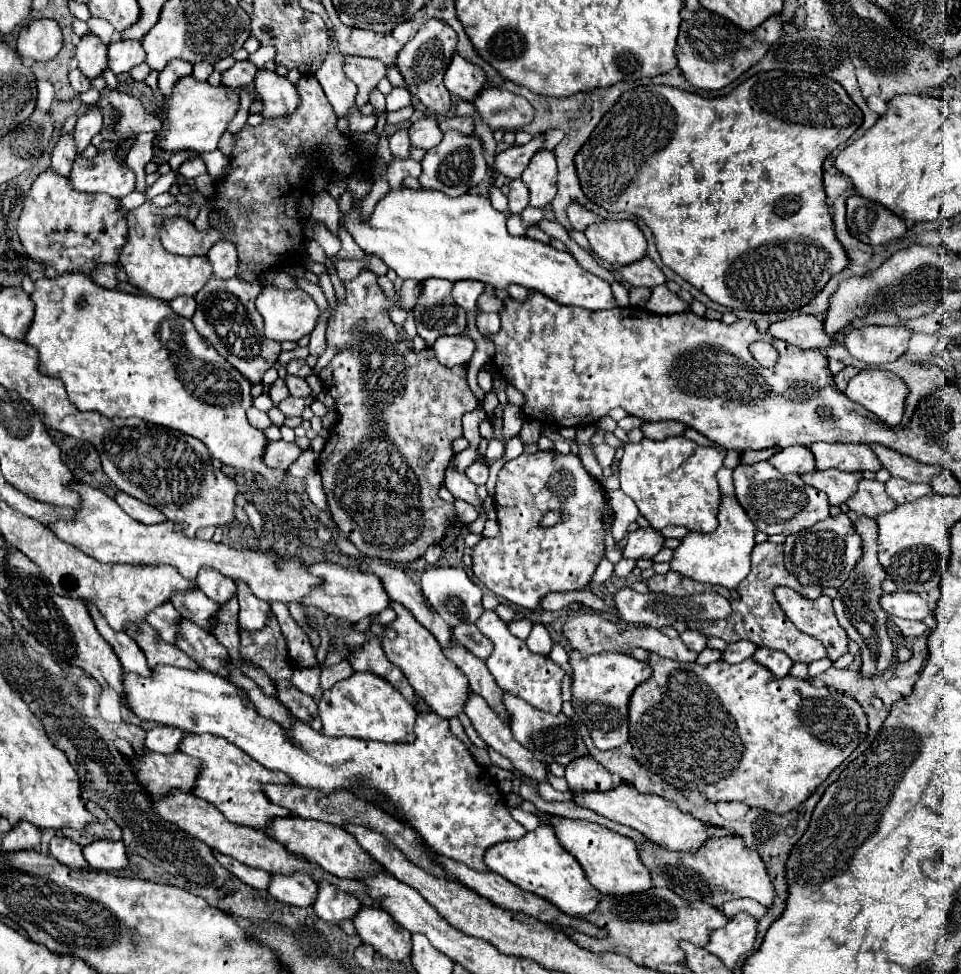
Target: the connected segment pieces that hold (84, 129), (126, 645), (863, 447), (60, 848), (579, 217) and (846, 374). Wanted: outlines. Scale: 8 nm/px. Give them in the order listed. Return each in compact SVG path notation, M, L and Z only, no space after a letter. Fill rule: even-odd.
M91 106L83 116L77 118L73 138L75 138L75 146L79 154L89 146L91 138L97 132L101 132L101 128L103 128L103 110L97 106Z
M87 604L87 606L89 606L89 614L91 614L91 618L93 618L93 622L95 622L99 634L113 646L113 650L115 650L115 654L117 654L121 666L123 666L123 670L125 670L127 674L129 674L129 672L141 674L141 676L145 676L145 678L151 676L151 668L147 666L147 660L145 660L141 648L137 646L137 642L135 642L129 634L125 634L125 632L115 632L115 630L103 620L103 616L99 614L99 610L97 610L93 604Z
M815 442L809 446L809 450L815 456L817 470L827 468L839 468L839 470L871 470L877 472L881 468L881 462L871 452L867 444L827 444L827 442Z
M55 836L49 842L49 852L53 858L57 858L59 862L63 862L65 866L69 866L73 870L89 870L89 864L83 856L81 846L65 836Z
M571 202L571 204L569 204L567 214L569 214L569 222L571 222L573 230L585 230L589 224L593 224L593 222L599 222L599 220L601 220L601 216L599 216L599 214L591 212L591 210L583 208L581 204L575 204L575 202Z
M847 366L843 372L839 372L839 374L835 376L835 384L837 384L837 388L839 388L841 392L845 392L847 382L849 382L857 372L859 372L859 370L857 370L857 368L853 368L853 366Z

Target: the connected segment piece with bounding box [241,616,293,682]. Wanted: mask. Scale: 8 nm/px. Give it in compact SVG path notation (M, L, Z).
M275 616L273 620L269 620L267 628L259 632L241 630L241 654L245 660L251 660L259 668L263 668L275 682L291 678L293 662L287 656L285 638Z

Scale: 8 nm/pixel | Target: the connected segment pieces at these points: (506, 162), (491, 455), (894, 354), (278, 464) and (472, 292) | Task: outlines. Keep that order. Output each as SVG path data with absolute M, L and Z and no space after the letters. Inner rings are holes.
M537 136L533 138L529 144L525 146L511 146L507 150L503 150L501 154L497 154L495 158L495 170L507 178L521 178L523 170L527 168L531 156L539 150L545 150L545 138Z
M488 440L488 447L485 454L487 460L499 459L504 453L504 444L500 440Z
M865 326L851 330L843 344L849 354L865 364L893 362L907 352L911 330L905 326Z
M277 440L277 442L267 442L267 448L263 452L263 462L271 468L281 468L287 470L291 462L297 460L297 456L301 454L297 444L285 442L285 440Z
M463 280L463 282L455 282L453 284L453 298L455 302L465 308L467 312L475 312L475 316L481 314L479 306L477 306L477 298L483 294L485 286L473 280Z

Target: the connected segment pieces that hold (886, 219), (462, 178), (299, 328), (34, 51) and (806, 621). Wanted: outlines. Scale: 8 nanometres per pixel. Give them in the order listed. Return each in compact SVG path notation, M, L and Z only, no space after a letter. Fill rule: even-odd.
M853 194L847 200L847 226L855 238L871 246L903 238L907 232L907 226L899 216L859 194Z
M447 130L441 144L425 154L421 166L423 166L423 172L419 176L421 186L427 190L445 192L447 196L467 194L487 174L487 162L483 158L483 142L473 134L463 134L455 130Z
M265 286L261 290L261 294L257 296L257 310L265 320L265 336L271 340L277 340L277 342L301 340L303 336L313 332L315 322L319 318L317 304L313 302L313 298L307 292L303 292L303 290L279 290L275 286Z
M33 18L29 20L17 36L17 52L33 60L51 60L61 50L61 30L55 20Z
M775 588L775 596L787 614L787 618L803 632L815 636L827 648L827 658L835 662L847 652L847 634L839 626L831 598L819 596L817 600L807 600L797 596L791 588Z

